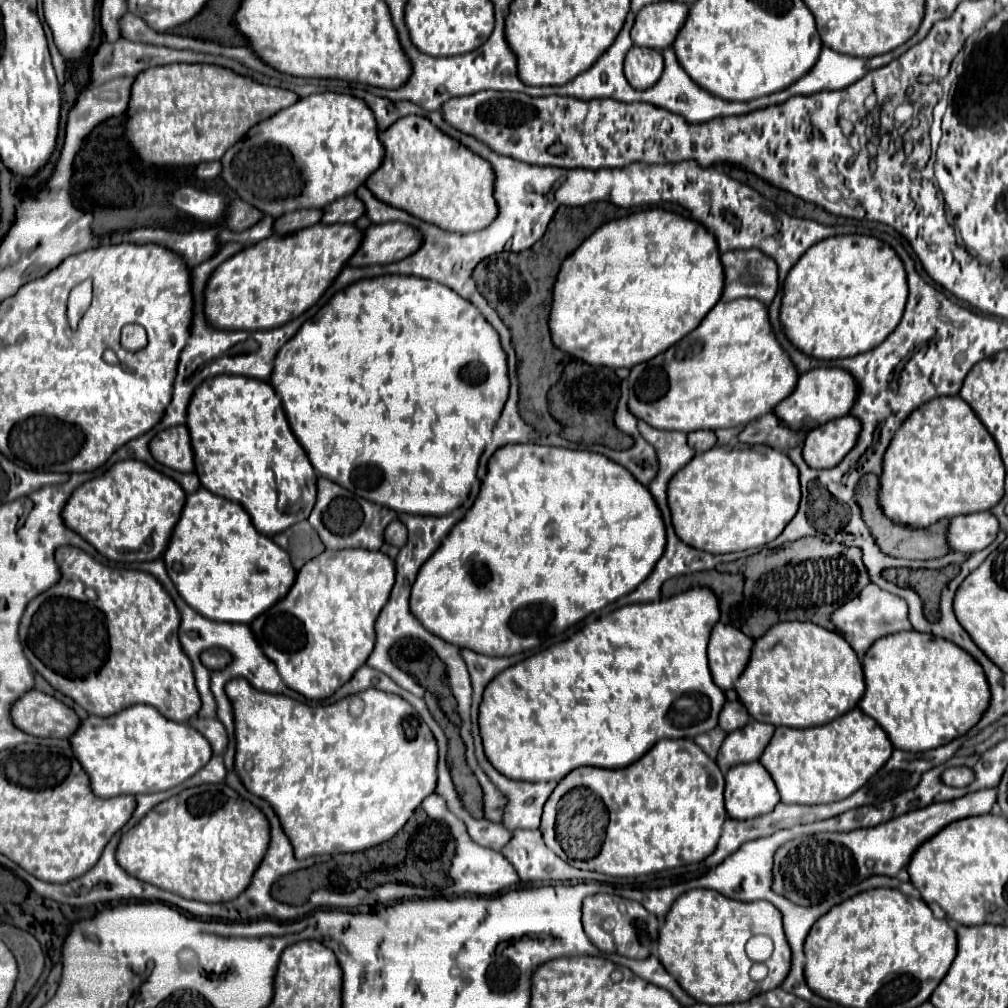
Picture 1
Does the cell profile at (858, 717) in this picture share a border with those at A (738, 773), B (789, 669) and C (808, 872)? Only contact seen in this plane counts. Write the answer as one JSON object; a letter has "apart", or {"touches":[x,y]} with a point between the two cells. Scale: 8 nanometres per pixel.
{"A":{"touches":[771,778]},"B":{"touches":[817,725]},"C":"apart"}

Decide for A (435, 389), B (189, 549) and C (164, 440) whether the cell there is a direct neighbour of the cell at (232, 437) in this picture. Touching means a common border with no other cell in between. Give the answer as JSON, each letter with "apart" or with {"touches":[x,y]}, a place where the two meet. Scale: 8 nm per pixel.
{"A":{"touches":[291,429]},"B":{"touches":[241,506]},"C":{"touches":[191,446]}}

